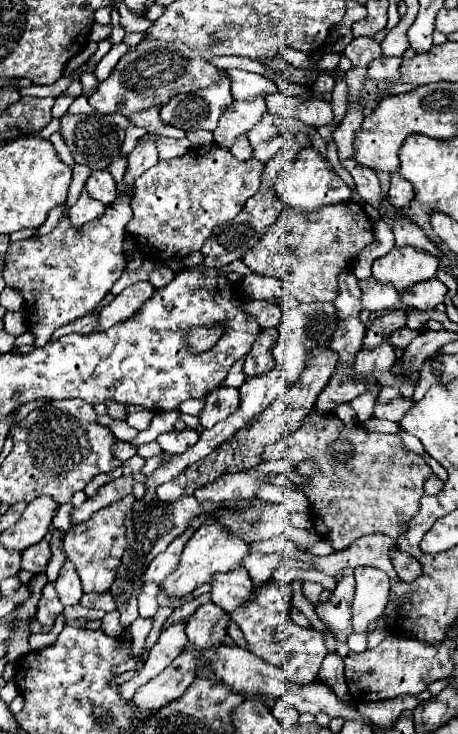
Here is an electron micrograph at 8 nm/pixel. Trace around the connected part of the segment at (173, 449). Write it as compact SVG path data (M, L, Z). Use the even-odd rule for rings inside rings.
M184 429L184 431L168 431L158 437L158 443L166 455L178 455L190 449L198 441L196 429Z

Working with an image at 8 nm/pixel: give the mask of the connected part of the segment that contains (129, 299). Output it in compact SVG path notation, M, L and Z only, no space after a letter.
M140 281L140 283L134 283L130 287L126 287L120 295L116 295L116 299L106 305L100 315L98 315L98 325L94 331L106 331L110 327L114 327L116 323L122 323L130 317L134 317L142 303L146 299L150 299L154 295L154 287L148 283L148 281Z

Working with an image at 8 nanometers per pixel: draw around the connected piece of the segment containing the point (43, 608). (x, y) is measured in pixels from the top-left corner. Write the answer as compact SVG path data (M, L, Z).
M46 583L46 587L42 589L42 597L38 603L38 613L36 619L42 625L42 633L50 633L54 627L56 617L64 611L62 603L58 603L58 595L54 591L54 583Z

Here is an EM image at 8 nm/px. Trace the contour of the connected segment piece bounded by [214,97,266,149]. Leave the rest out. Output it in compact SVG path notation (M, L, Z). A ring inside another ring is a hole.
M264 97L252 99L252 101L234 101L220 117L218 127L214 131L214 141L220 147L230 149L232 143L236 141L238 135L248 133L254 123L266 113L266 103Z

